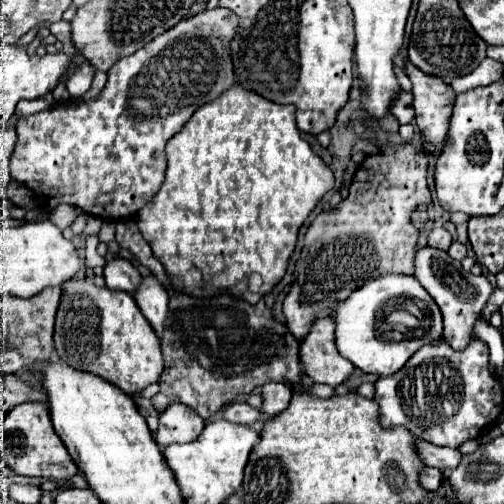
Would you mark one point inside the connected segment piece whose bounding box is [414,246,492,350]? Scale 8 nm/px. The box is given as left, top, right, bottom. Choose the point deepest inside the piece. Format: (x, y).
(461, 295)

